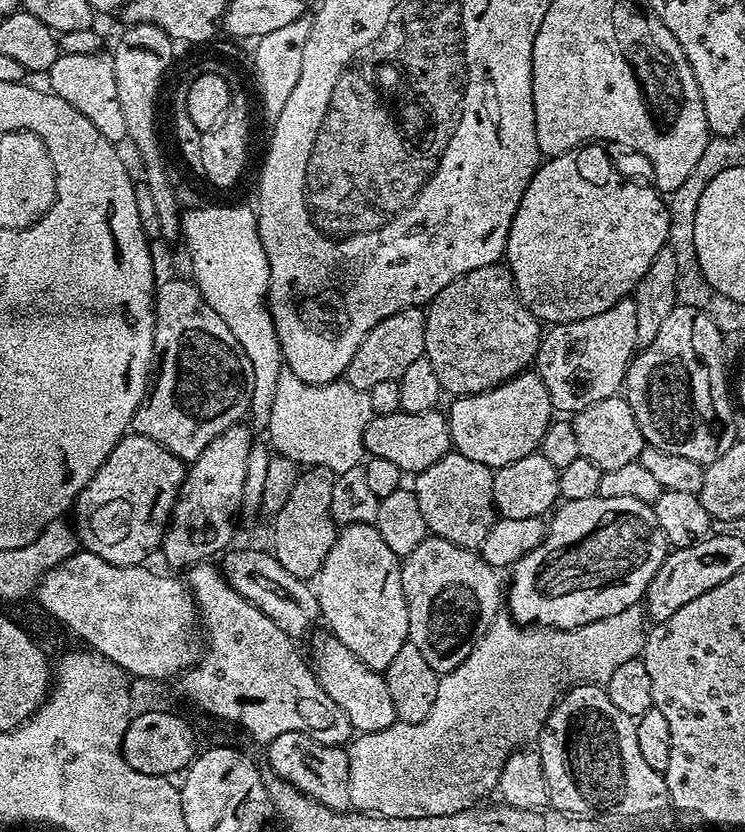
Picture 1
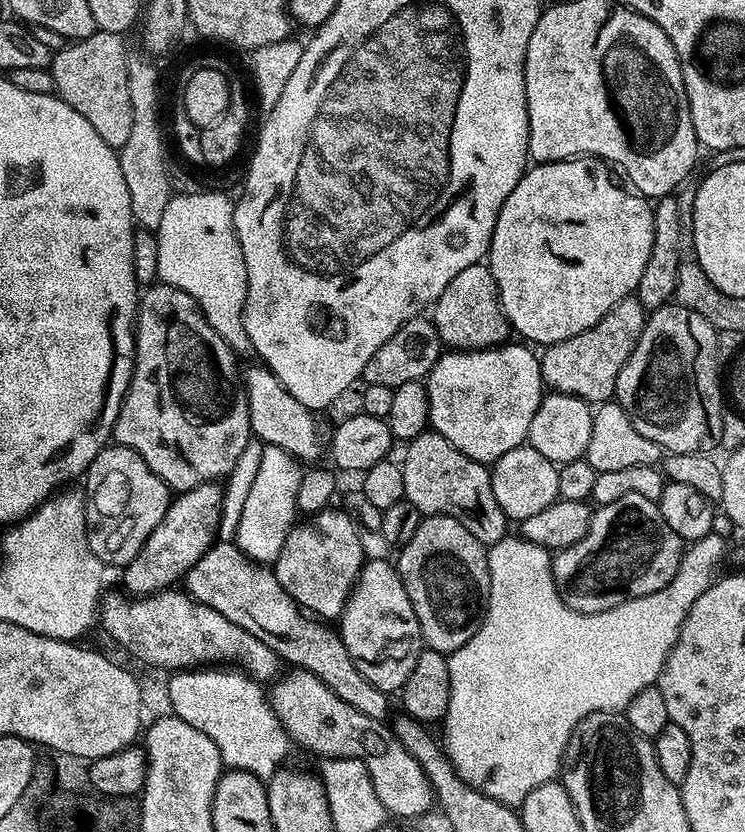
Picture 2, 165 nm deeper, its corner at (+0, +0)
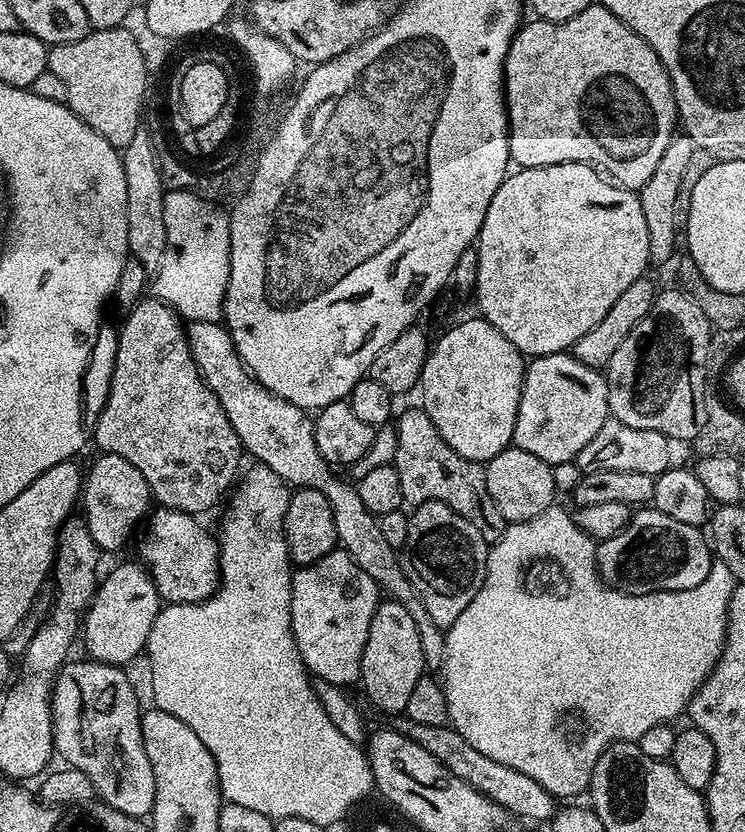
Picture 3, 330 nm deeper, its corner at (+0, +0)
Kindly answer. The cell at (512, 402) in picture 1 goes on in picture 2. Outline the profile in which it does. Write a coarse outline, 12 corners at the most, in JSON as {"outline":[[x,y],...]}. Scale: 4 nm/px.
{"outline":[[527,343],[448,350],[428,423],[491,466],[527,441],[546,385]]}

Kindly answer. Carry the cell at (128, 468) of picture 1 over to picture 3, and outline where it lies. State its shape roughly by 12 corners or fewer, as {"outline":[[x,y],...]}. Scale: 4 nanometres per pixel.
{"outline":[[100,454],[82,516],[101,553],[118,551],[154,501],[126,458]]}

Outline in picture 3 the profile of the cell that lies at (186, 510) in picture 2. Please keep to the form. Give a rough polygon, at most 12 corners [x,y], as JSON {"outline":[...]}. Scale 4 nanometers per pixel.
{"outline":[[143,563],[99,581],[82,644],[101,664],[147,649],[162,607]]}

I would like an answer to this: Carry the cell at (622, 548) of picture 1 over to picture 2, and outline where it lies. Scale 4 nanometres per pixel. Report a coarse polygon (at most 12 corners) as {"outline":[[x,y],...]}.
{"outline":[[626,494],[555,553],[566,606],[610,610],[676,576],[685,541]]}

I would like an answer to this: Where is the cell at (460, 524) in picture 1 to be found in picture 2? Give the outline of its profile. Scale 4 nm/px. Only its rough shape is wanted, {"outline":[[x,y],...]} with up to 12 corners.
{"outline":[[431,430],[407,441],[404,499],[485,546],[510,521],[492,473]]}

